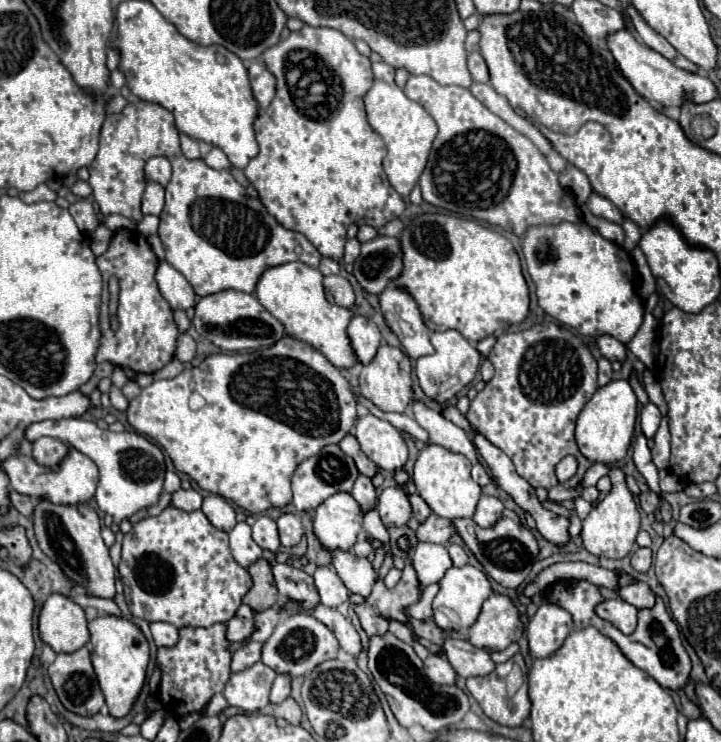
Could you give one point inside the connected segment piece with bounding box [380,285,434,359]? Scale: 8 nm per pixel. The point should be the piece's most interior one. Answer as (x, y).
(402, 315)

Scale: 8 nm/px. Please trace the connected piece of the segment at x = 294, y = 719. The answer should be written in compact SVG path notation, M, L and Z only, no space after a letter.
M288 697L286 701L282 701L280 705L270 705L268 709L270 709L270 715L272 715L272 717L282 717L282 719L286 719L290 725L300 725L302 711L300 711L298 703L296 703L292 697Z

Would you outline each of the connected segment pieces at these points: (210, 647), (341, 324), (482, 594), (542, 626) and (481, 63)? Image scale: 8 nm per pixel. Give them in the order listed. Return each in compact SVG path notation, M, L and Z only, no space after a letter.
M216 623L206 629L180 629L180 641L174 647L158 649L158 665L162 669L160 697L164 709L182 717L186 713L200 713L206 709L210 697L220 693L230 679L230 641L224 637L224 625Z
M302 261L268 267L256 283L256 297L266 311L282 321L290 337L300 339L314 349L320 349L320 353L324 353L324 357L328 357L328 361L332 361L338 369L350 369L352 365L356 365L356 357L352 357L352 347L346 335L352 311L338 307L324 297L322 273L318 269Z
M464 565L464 567L450 567L446 571L446 575L440 579L440 589L432 601L432 611L434 611L434 623L444 631L444 633L452 633L452 631L460 631L460 629L468 629L480 609L482 609L482 603L488 599L488 595L492 593L492 587L490 587L490 581L488 577L472 567L472 565Z
M542 603L526 629L530 655L532 657L552 655L562 647L564 639L570 635L572 629L574 629L572 617L566 609L552 603Z
M474 51L474 53L468 55L468 71L470 71L472 79L478 81L478 83L488 83L488 79L490 79L488 77L486 61L482 59L482 55L478 51Z

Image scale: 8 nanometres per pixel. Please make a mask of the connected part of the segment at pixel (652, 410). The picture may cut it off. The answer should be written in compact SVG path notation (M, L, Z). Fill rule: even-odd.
M648 403L642 407L642 413L640 413L640 427L642 427L642 433L646 439L652 439L658 431L658 425L660 425L660 411L654 403Z

